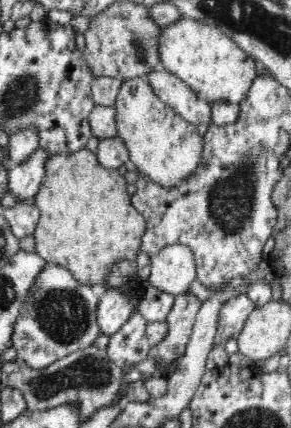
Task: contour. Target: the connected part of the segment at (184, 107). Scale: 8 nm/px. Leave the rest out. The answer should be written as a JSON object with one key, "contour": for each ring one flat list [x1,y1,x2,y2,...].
{"contour":[[158,68,147,75,151,89,158,98,167,104,167,107,175,109,183,119,191,124,198,125,201,122,210,123,211,106,202,100,197,93,181,80,170,69]]}

